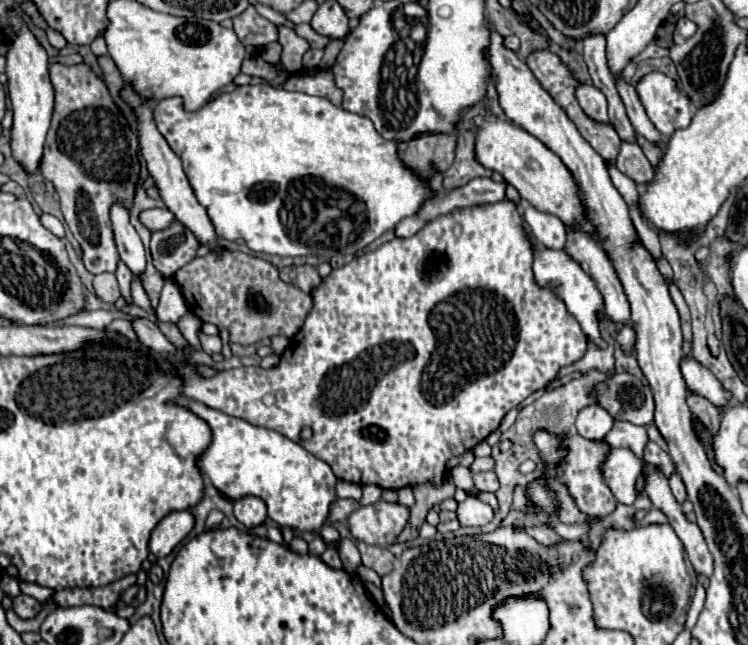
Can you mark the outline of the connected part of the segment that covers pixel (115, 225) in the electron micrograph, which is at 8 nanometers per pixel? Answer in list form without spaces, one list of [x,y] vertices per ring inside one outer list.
[[[114,203],[110,219],[112,219],[112,231],[120,259],[132,269],[134,275],[140,275],[146,267],[146,257],[144,257],[142,241],[136,229],[128,221],[128,209],[120,207],[120,203]]]

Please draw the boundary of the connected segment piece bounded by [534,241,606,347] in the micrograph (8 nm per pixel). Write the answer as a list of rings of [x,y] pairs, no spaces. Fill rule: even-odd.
[[[534,241],[534,255],[536,255],[536,259],[534,259],[534,277],[536,277],[538,285],[554,289],[558,293],[558,297],[566,303],[568,311],[576,317],[576,321],[580,323],[586,337],[590,337],[598,347],[606,347],[606,343],[600,337],[598,321],[596,321],[596,313],[604,311],[604,301],[602,301],[602,295],[596,289],[596,283],[564,251],[546,249],[546,247],[542,247]]]

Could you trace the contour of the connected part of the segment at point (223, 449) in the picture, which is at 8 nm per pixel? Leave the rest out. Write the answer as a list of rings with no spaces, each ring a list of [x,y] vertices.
[[[180,397],[176,403],[194,411],[212,429],[212,443],[198,459],[198,467],[210,477],[212,485],[220,493],[230,499],[256,495],[266,501],[270,519],[278,525],[292,527],[296,531],[320,531],[320,527],[326,523],[330,503],[336,499],[336,477],[332,475],[328,463],[272,429],[254,427],[244,419],[230,417],[186,397]]]

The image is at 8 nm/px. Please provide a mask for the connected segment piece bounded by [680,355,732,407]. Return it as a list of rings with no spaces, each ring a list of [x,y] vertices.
[[[682,357],[680,359],[680,373],[686,381],[686,387],[694,393],[702,395],[716,407],[728,407],[732,393],[722,387],[722,383],[710,373],[708,367],[698,363],[694,357]]]

